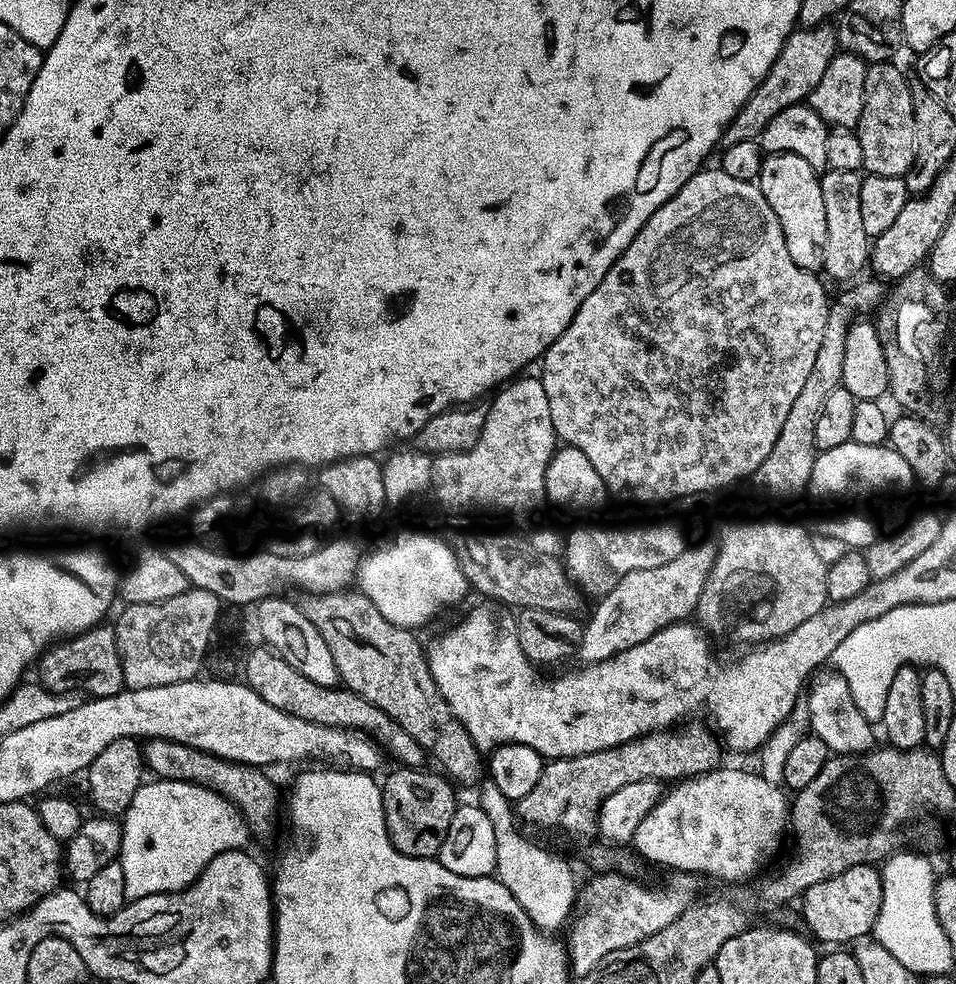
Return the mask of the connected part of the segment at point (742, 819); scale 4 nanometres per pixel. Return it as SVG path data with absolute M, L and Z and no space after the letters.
M721 766L712 769L710 772L704 773L702 776L693 776L685 778L675 785L676 788L667 793L660 804L646 814L644 821L636 827L636 835L634 837L634 848L637 848L646 859L652 864L665 864L666 867L672 868L677 873L699 874L705 872L708 876L717 876L720 880L748 880L764 863L768 860L768 855L776 848L776 836L780 836L783 832L787 833L790 828L790 800L786 795L785 789L779 784L771 784L766 782L766 778L760 775L759 771L743 772L740 768L727 768Z

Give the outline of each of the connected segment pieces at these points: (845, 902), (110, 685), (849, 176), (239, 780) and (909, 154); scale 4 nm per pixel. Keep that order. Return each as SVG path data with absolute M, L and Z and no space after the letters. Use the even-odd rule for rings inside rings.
M859 864L828 880L810 886L802 897L804 903L804 920L811 935L817 941L828 944L824 946L848 946L859 942L876 927L876 919L882 906L881 869L871 864Z
M97 626L88 632L59 641L51 650L44 653L42 665L48 675L47 687L55 693L72 689L82 691L89 697L113 696L125 687L124 670L120 661L120 647L116 644L116 629Z
M828 170L820 176L822 206L826 210L826 250L822 272L829 281L855 281L870 260L870 237L862 227L861 179L860 172L850 170Z
M147 739L143 745L145 767L157 779L168 781L190 781L192 784L202 784L214 789L221 796L227 797L243 813L249 828L249 833L256 839L268 838L274 830L278 810L282 808L282 794L280 796L276 786L263 773L263 769L255 765L236 764L224 760L209 752L198 750L196 747L186 746L185 743L168 739Z
M896 62L869 63L862 102L862 118L855 126L862 142L863 171L874 176L905 176L914 160L912 84Z

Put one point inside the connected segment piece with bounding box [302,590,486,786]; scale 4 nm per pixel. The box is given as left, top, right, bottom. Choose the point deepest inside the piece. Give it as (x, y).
(383, 663)

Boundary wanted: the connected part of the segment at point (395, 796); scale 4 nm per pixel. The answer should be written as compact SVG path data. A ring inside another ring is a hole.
M403 766L395 770L397 772L390 773L382 780L388 836L393 846L402 854L417 856L423 860L435 857L442 842L446 842L450 822L454 822L458 807L457 789L439 771L428 772L424 768Z

